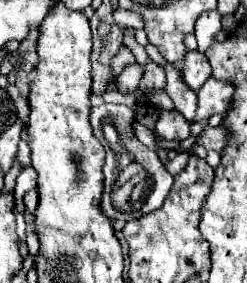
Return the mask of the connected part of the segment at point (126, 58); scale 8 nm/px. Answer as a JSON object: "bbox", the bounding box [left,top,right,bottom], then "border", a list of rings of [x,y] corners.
{"bbox":[112,46,136,76],"border":[[[124,46],[124,48],[120,48],[120,52],[116,54],[116,58],[112,60],[112,68],[116,70],[116,76],[124,70],[124,66],[126,64],[134,64],[136,62],[136,58],[134,58],[134,54]]]}

